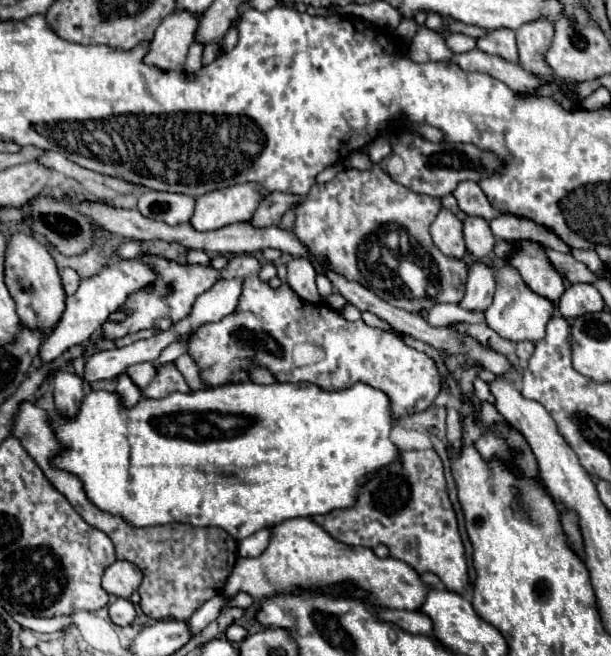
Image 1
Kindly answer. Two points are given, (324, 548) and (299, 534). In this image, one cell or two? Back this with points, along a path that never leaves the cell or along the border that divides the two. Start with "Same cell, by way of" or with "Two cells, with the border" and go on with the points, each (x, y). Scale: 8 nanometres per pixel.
Same cell, by way of (308, 535)

